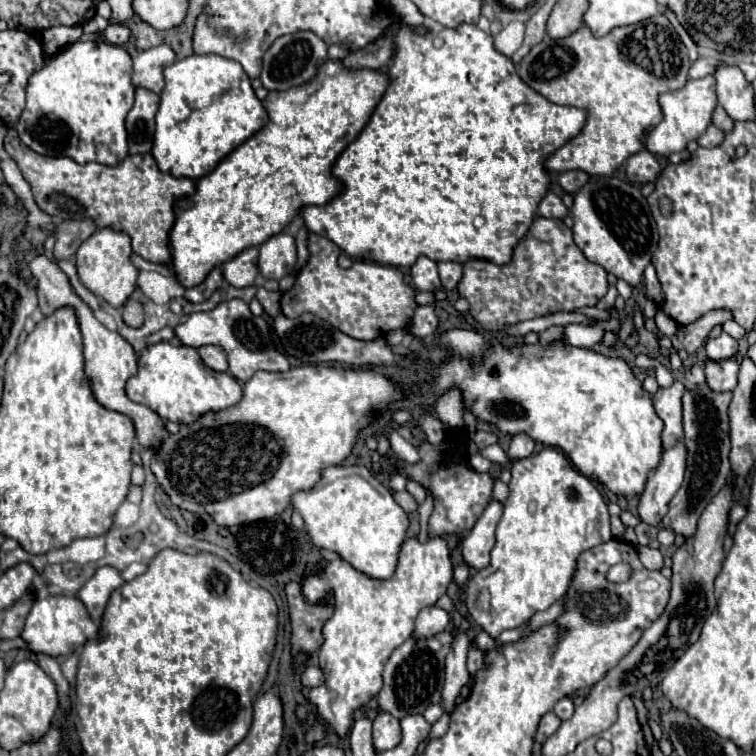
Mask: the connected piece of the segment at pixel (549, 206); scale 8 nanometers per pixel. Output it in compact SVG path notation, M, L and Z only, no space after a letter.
M548 193L538 207L538 215L540 217L552 217L552 219L564 219L568 215L568 209L564 211L564 203L558 195Z

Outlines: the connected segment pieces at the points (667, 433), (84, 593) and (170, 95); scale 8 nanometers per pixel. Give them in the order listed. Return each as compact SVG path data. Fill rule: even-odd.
M674 381L668 389L658 389L652 395L654 411L664 421L662 429L662 449L672 449L684 435L682 431L682 393L684 385L680 381Z
M100 567L86 581L86 585L80 589L78 597L82 599L82 603L86 605L90 617L96 623L100 623L102 613L106 609L106 603L108 603L112 591L116 591L120 585L124 585L124 579L122 579L118 569L114 569L114 567Z
M192 55L164 69L166 87L156 113L152 155L162 173L202 179L246 139L268 123L268 113L256 97L242 65L220 55Z

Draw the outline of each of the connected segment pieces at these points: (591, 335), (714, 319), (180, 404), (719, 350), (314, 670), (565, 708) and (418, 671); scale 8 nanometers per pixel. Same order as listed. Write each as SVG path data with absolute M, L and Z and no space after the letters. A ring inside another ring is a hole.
M612 309L612 319L610 321L598 321L592 327L584 327L584 325L566 325L566 337L562 339L564 343L572 345L572 347L594 347L596 343L602 341L604 331L618 331L620 329L620 319L618 319L618 311Z
M716 309L712 313L706 313L704 317L700 317L698 321L684 325L680 329L680 333L676 333L672 337L672 347L678 351L686 351L686 353L694 353L698 347L704 345L704 339L708 337L708 333L712 331L712 327L722 325L724 321L728 321L732 317L732 313L724 311L724 309Z
M162 341L140 353L138 373L128 381L126 393L132 401L160 413L166 421L188 425L208 411L222 411L236 405L242 399L242 385L232 375L206 367L194 347Z
M720 333L714 339L708 339L706 343L706 355L712 361L722 361L722 359L732 359L738 351L738 341L730 337L728 333Z
M308 665L308 667L302 671L300 679L302 679L302 685L304 685L304 687L316 687L316 685L320 685L320 683L324 681L324 675L322 675L322 671L320 671L316 665Z
M564 697L560 699L556 705L554 705L554 713L564 721L564 719L570 719L572 713L574 713L574 703L570 697Z
M442 631L428 639L410 637L404 641L390 657L384 669L384 687L376 697L382 711L392 713L402 719L406 715L422 715L428 705L438 705L442 701L444 687L444 659L452 643L452 633Z

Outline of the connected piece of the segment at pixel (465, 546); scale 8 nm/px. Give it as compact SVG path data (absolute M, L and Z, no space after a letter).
M494 499L482 513L480 521L476 521L476 525L472 527L468 537L462 541L462 555L470 567L484 569L490 563L490 551L496 543L494 531L502 517L502 509L504 509L504 505Z

